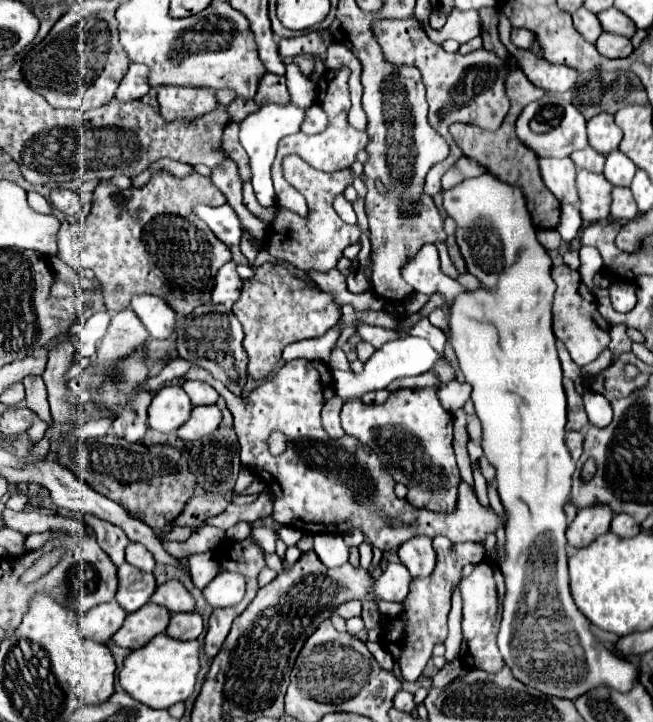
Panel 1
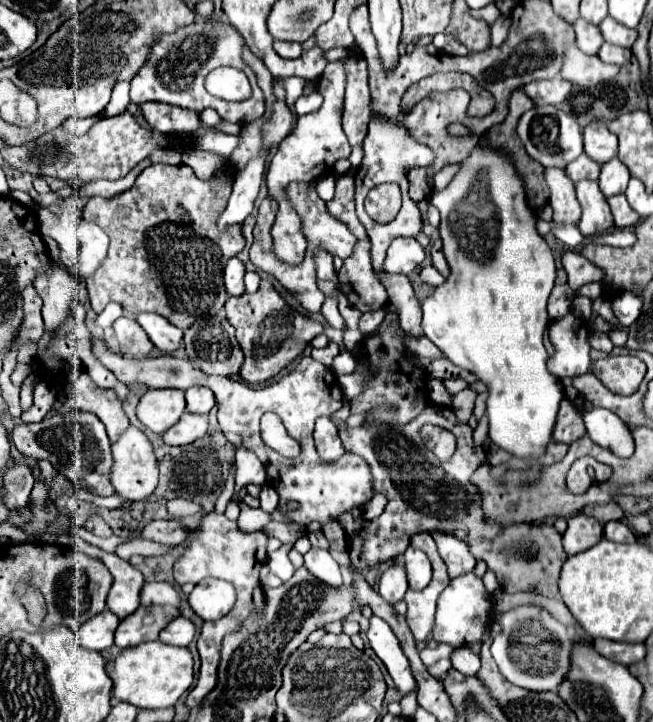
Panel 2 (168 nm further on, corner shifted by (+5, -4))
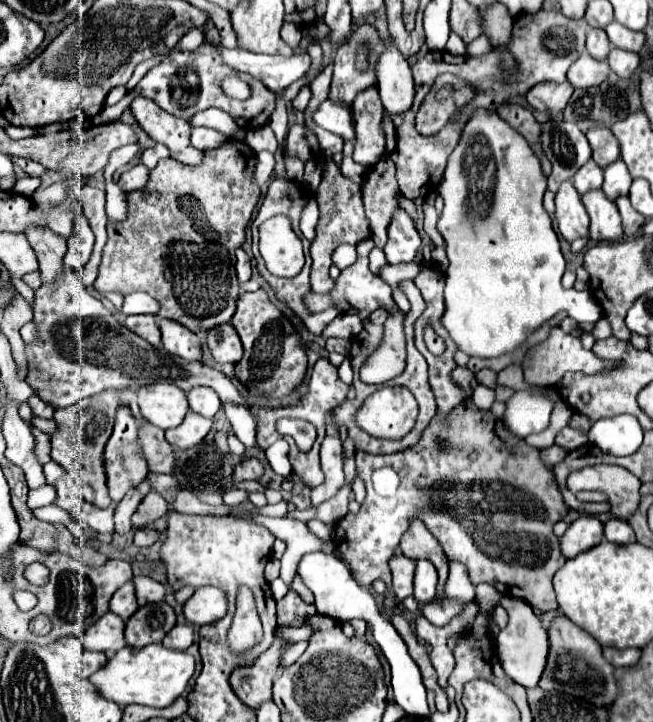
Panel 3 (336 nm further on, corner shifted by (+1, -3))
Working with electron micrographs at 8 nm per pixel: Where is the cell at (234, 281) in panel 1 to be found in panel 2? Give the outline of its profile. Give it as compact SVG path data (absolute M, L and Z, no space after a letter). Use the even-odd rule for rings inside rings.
M231 258L225 268L225 286L227 286L229 296L241 296L245 292L243 276L245 276L243 262L239 258Z

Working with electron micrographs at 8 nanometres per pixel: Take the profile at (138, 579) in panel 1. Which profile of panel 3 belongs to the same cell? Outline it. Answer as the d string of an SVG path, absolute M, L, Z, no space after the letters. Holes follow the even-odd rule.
M129 581L123 587L119 587L115 591L115 595L111 597L111 611L115 615L119 615L123 621L127 621L137 609L139 609L139 605L135 599L135 585L133 585L133 581Z

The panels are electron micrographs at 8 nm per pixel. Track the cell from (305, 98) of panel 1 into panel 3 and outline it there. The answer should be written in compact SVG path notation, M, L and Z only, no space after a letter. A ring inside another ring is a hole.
M323 101L323 103L311 113L311 119L313 119L315 125L319 125L319 127L335 133L335 135L343 135L343 137L349 139L349 141L355 139L353 119L351 119L351 109L349 109L349 105Z

